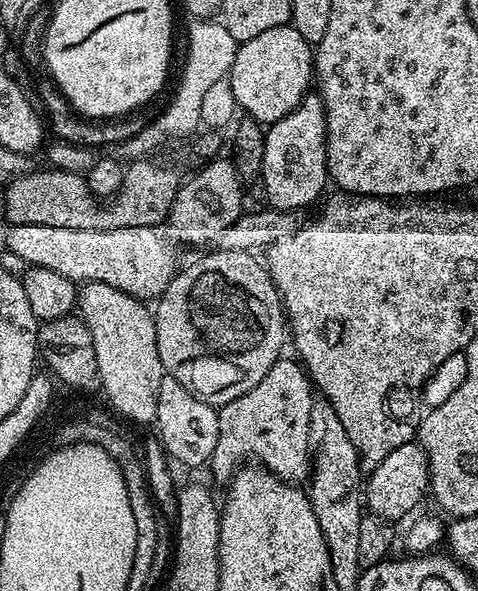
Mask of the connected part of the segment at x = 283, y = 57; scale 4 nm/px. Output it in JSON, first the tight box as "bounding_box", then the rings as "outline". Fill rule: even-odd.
{"bounding_box":[226,23,314,126],"outline":[[[291,23],[283,24],[282,26],[274,26],[274,30],[262,30],[262,34],[258,34],[258,38],[250,38],[249,40],[243,41],[239,45],[236,52],[236,57],[234,58],[233,66],[231,72],[228,73],[226,79],[230,82],[230,86],[234,90],[234,98],[236,99],[237,109],[245,117],[251,118],[256,121],[257,124],[261,126],[267,126],[278,122],[278,118],[286,118],[286,114],[290,114],[290,110],[294,110],[294,106],[298,106],[304,101],[304,97],[309,95],[310,88],[308,88],[308,83],[313,83],[314,80],[314,48],[313,45],[306,42],[306,38],[302,38],[302,34],[298,34],[298,30],[294,30]]]}

